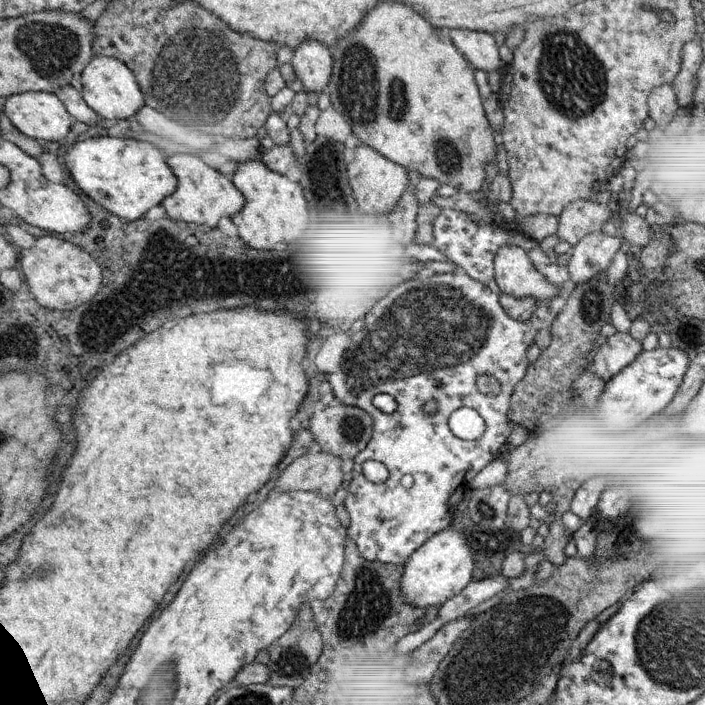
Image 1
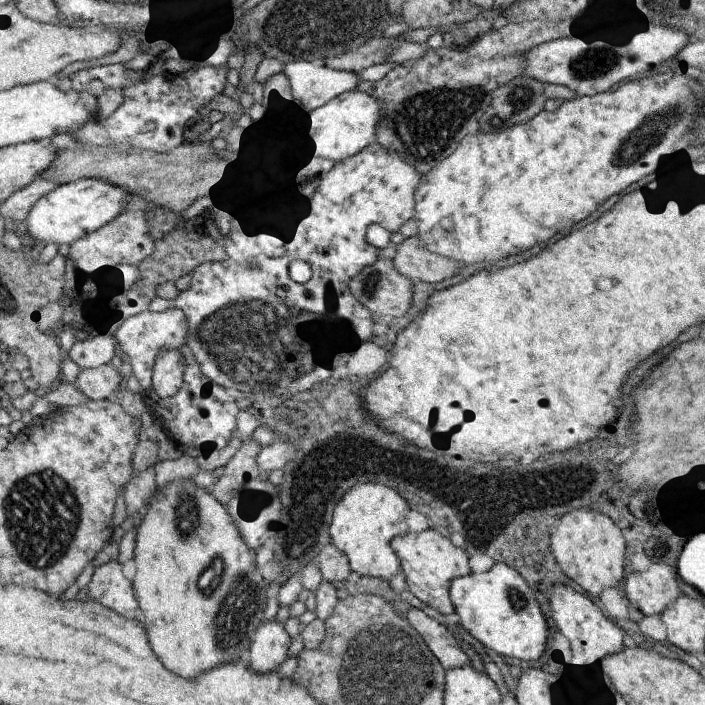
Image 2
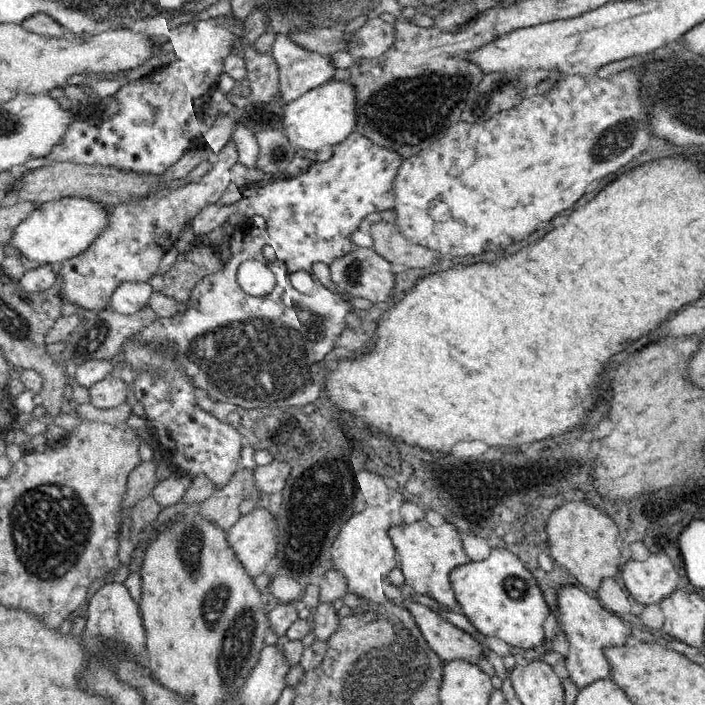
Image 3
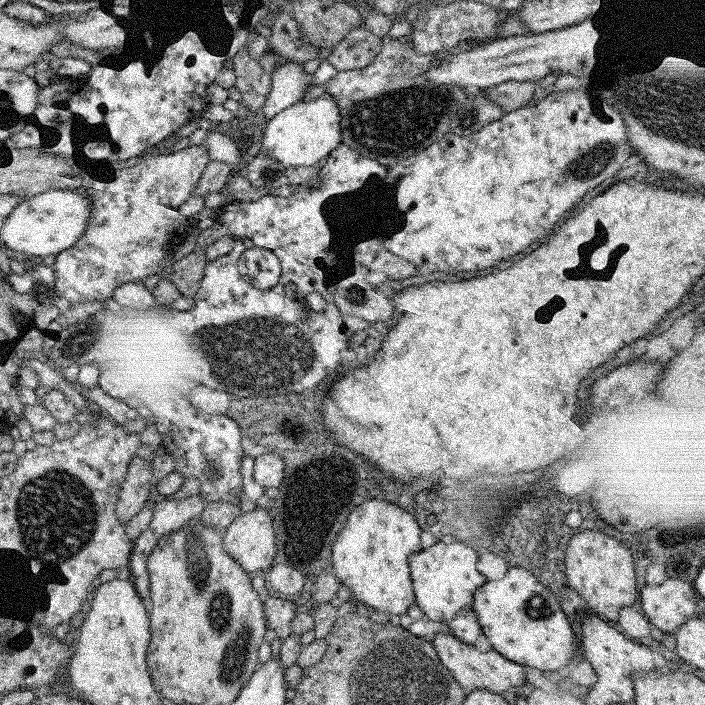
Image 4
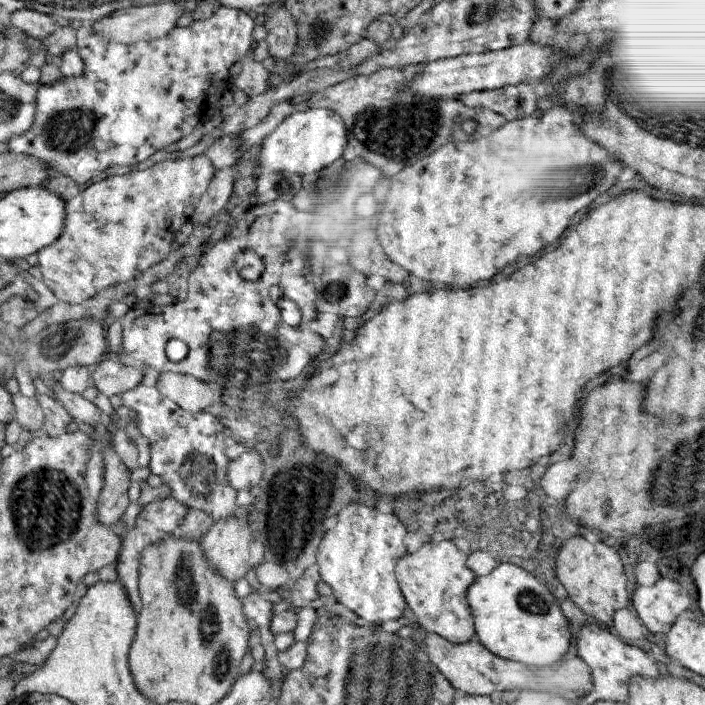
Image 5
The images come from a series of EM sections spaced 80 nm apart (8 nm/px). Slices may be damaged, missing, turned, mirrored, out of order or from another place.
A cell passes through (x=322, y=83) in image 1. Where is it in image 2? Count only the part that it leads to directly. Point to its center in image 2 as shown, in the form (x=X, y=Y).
(x=272, y=644)

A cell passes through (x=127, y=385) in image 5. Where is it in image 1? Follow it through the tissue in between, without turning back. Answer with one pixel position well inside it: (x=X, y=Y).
(x=583, y=217)

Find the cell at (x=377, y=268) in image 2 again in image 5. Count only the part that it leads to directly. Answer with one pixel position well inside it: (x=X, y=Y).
(x=343, y=290)

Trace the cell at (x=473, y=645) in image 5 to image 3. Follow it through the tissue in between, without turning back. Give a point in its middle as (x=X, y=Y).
(x=449, y=643)

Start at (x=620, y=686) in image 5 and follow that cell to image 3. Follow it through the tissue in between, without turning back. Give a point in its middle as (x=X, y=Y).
(x=590, y=630)

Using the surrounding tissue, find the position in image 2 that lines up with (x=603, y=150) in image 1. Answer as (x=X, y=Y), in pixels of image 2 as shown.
(x=42, y=437)

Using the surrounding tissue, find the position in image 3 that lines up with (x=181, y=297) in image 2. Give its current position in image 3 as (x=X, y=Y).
(x=186, y=312)

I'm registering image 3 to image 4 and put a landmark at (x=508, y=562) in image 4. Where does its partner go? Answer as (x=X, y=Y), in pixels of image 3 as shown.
(x=492, y=542)

